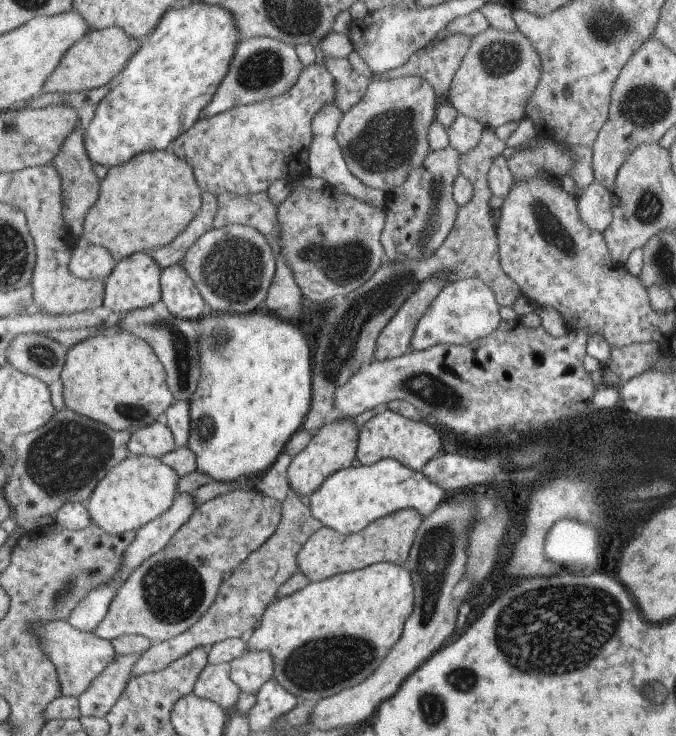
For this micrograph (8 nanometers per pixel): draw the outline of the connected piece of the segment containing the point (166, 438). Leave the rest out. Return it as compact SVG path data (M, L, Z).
M151 424L147 428L141 428L133 434L133 440L129 444L131 456L153 456L163 458L179 448L177 438L169 424Z

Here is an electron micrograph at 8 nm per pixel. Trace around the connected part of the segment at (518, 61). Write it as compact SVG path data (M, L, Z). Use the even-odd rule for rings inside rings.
M487 28L481 34L475 34L471 38L471 46L467 54L463 56L463 64L451 84L451 92L447 94L447 102L453 104L461 114L477 120L485 128L497 128L509 120L523 118L527 102L537 86L537 80L541 76L541 60L535 52L535 48L529 44L529 40L515 28L513 32L501 32L495 28Z

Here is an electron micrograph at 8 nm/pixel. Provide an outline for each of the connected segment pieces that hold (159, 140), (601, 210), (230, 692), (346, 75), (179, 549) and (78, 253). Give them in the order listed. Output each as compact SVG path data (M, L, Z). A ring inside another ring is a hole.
M195 2L187 8L169 12L161 20L159 28L143 40L141 50L119 74L111 94L105 96L101 104L97 104L95 118L91 120L91 124L85 126L85 146L93 164L99 164L107 170L119 168L135 160L135 156L139 154L171 150L171 144L179 140L179 136L183 136L189 128L195 130L195 124L199 122L203 110L211 104L221 82L229 74L239 42L241 34L235 16L221 6Z
M591 182L579 198L575 198L577 210L581 216L581 222L595 230L595 232L605 232L613 220L611 212L611 192L601 184L601 182Z
M209 662L207 670L199 678L199 684L195 686L195 696L221 704L229 714L237 708L241 692L243 692L243 688L233 680L231 664L213 666Z
M327 58L325 66L335 78L335 88L337 88L337 100L335 104L347 114L351 112L361 100L365 100L365 94L371 86L373 78L363 78L351 64L351 60L341 60L341 58Z
M257 488L249 490L235 490L231 494L219 496L201 508L191 516L191 520L175 534L171 544L155 554L151 560L147 560L121 588L119 596L113 602L111 612L107 614L107 620L99 624L99 628L93 632L97 638L103 640L119 640L121 636L147 636L153 640L155 646L173 640L181 634L185 634L189 628L193 628L215 604L217 594L225 582L227 576L231 576L253 552L261 550L267 540L279 532L279 526L283 522L283 502L275 500L273 496L261 494Z
M85 238L75 240L73 254L75 256L71 260L71 272L73 276L81 280L103 280L105 282L119 266L119 262L115 260L109 248L89 244L89 240Z

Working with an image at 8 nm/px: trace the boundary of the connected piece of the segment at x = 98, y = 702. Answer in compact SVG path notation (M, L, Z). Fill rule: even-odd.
M119 656L117 664L111 664L93 686L81 696L83 718L107 718L113 706L121 700L127 684L133 678L133 668L141 656Z

